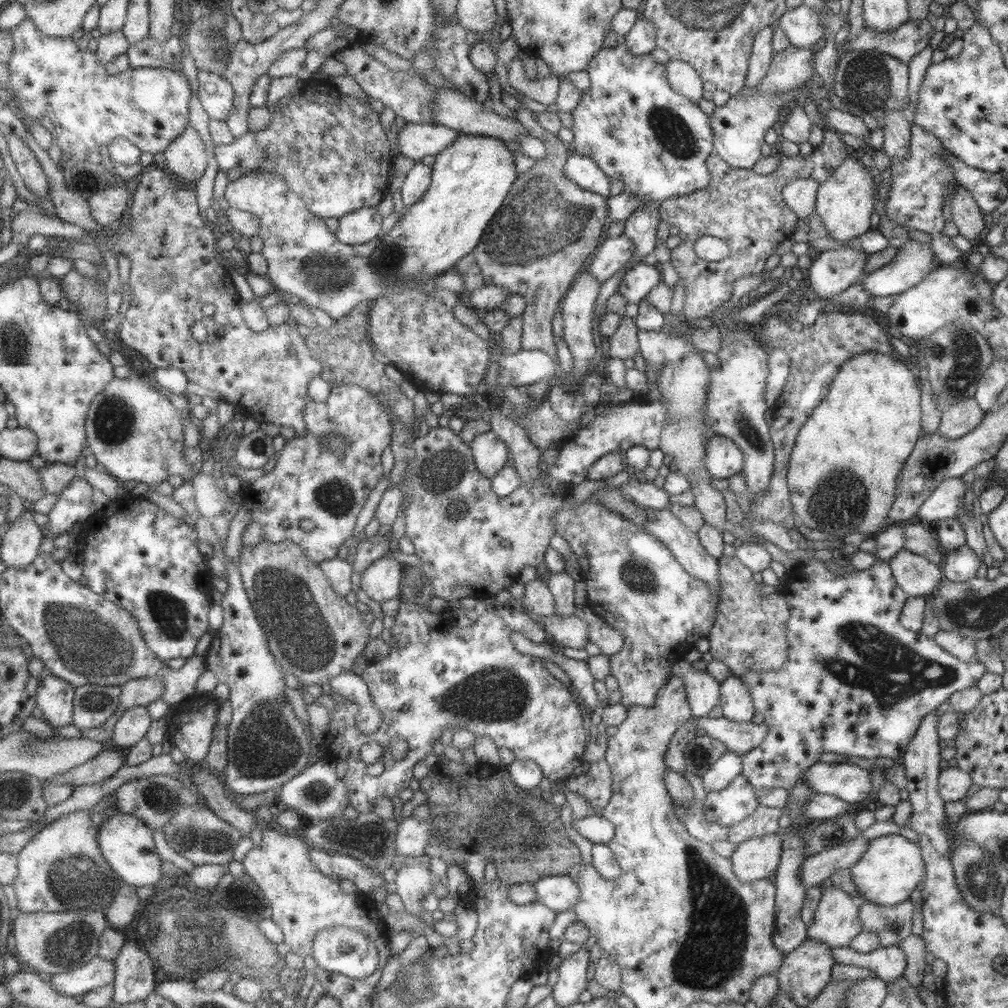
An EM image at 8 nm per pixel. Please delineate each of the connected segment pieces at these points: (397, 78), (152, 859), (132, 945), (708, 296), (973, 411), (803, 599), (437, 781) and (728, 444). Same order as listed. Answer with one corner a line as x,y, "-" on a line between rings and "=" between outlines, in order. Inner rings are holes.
327,27
318,30
307,38
303,48
306,51
315,50
325,58
338,60
345,66
346,74
361,87
361,90
371,98
376,106
388,106
395,115
412,123
434,123
430,100
434,98
434,88
411,68
407,70
391,70
382,63
365,53
361,46
337,35
333,28
=
119,811
100,827
100,846
107,862
126,884
142,887
159,883
163,877
163,862
157,854
153,830
135,815
=
125,939
123,950
116,960
116,979
114,982
114,1002
133,1004
146,1000
154,992
155,972
159,964
140,948
134,940
=
831,128
823,129
823,140
816,148
813,148
807,157
795,155
787,157
779,152
779,164
777,168
765,176
755,174
751,169
735,168
729,166
724,160
721,160
712,152
706,160
707,168
710,172
710,179
707,186
701,190
694,190
689,194
678,197
666,198
658,201
659,206
656,209
659,213
660,221
664,221
665,227
677,226
678,236
681,243
670,249
670,263
676,270
679,278
684,284
684,301
681,312
682,323
687,323
692,319
709,317
711,312
723,305
731,298
731,284
741,276
757,276
765,268
765,260
773,253
773,247
783,240
791,238
794,233
798,218
794,212
791,212
782,199
782,188
793,180
798,178
810,178
821,184
826,178
829,178
834,170
841,164
841,161
849,156
851,150
839,138
-
700,236
716,236
727,243
728,256
717,262
707,262
697,258
693,252
694,244
=
967,398
941,412
940,425
936,431
949,440
961,438
965,433
971,432
981,423
984,414
974,398
=
805,556
803,562
806,561
807,566
799,566
799,574
795,574
795,578
787,578
787,586
783,586
783,598
787,601
789,609
789,619
785,623
786,635
790,644
787,662
779,670
749,671
740,677
750,692
749,696
752,698
754,709
762,714
762,722
768,728
767,734
759,746
742,756
740,775
747,779
754,791
760,788
783,788
788,791
801,778
804,770
817,762
824,752
871,759
875,759
877,756
892,759
901,756
926,714
936,709
954,692
975,686
976,682
986,673
985,667
977,661
976,656
967,662
963,662
943,650
932,637
925,636
921,632
907,630
899,625
898,615
908,596
897,586
888,562
877,560
869,569
858,570
857,572
847,569
844,574
836,574
831,573
823,561
815,560
814,557
807,558
=
444,757
438,758
426,777
420,780
419,790
428,796
429,817
436,829
425,847
425,855
429,857
441,856
441,845
451,842
467,855
476,852
483,856
486,864
490,862
497,869
496,879
506,885
533,885
547,876
567,875
571,867
581,863
579,848
564,833
560,820
562,806
553,806
547,796
530,797
527,790
515,786
508,775
507,765
501,761
496,765
477,761
469,766
463,760
455,763
=
714,435
706,440
704,452
703,469
709,478
727,480
730,476
741,473
744,456
732,440

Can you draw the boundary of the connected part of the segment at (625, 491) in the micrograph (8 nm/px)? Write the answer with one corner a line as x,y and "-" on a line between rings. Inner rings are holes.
631,476
625,486
619,487
619,491
628,499
645,508
663,510
670,505
668,492
654,486
654,482
639,482

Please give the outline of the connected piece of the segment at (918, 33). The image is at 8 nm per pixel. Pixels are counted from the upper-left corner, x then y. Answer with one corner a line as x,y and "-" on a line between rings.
926,19
915,22
907,20
890,32
880,32
880,34
863,28
854,41
845,39
843,51
877,49
907,65
915,54
919,54
928,46
929,38
934,32
933,26

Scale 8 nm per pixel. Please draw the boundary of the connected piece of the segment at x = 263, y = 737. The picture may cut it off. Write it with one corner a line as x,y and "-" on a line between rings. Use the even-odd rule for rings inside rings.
225,555
224,558
228,583
220,604
223,608
224,625
215,633
211,648
204,658
208,670
214,672
218,682
229,686
229,700
233,708
232,720
228,725
228,765
222,775
223,780
233,794
260,794
281,786
305,769
309,758
308,736
303,731
304,726
293,716
292,704
283,695
286,686
282,667
274,654
271,654
266,633
262,630
254,603
244,585
240,563
227,561

